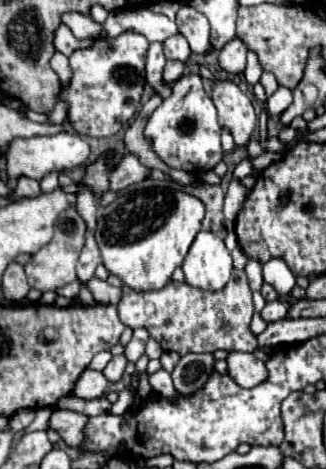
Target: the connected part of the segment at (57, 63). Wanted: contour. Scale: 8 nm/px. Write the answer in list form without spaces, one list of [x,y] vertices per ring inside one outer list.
[[[55,50],[55,54],[51,56],[51,62],[49,62],[49,64],[51,64],[51,68],[57,72],[61,84],[67,86],[67,82],[69,82],[69,78],[71,78],[71,68],[69,68],[67,56],[63,56],[61,52]]]

